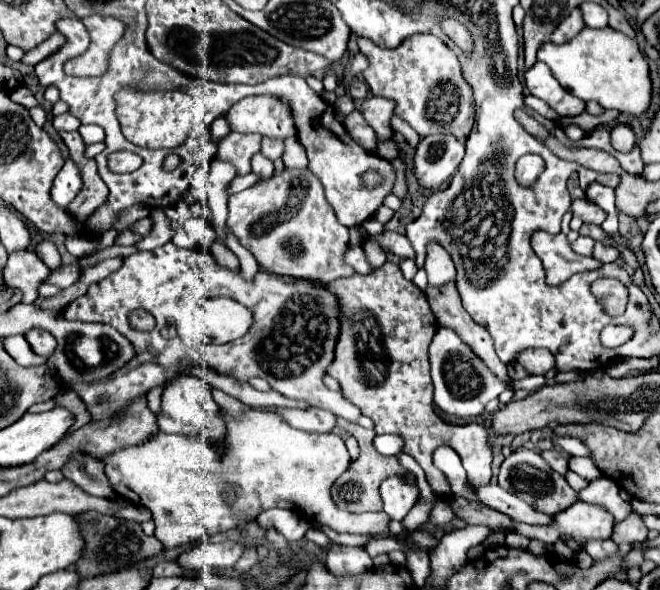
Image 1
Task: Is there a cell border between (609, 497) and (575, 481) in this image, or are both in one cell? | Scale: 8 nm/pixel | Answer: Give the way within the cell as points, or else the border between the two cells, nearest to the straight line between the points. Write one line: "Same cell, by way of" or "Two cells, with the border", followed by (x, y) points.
Two cells, with the border (578, 493), (581, 490), (587, 488), (587, 486), (589, 486), (590, 484), (590, 481)

